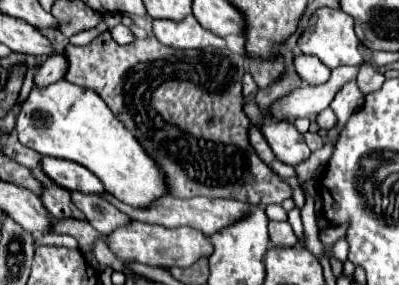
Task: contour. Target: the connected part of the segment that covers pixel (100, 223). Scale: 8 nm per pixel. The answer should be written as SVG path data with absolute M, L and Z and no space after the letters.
M71 192L73 204L85 214L87 222L101 234L113 232L117 226L127 224L131 218L123 216L115 206L105 202L99 194L85 194L85 192Z

